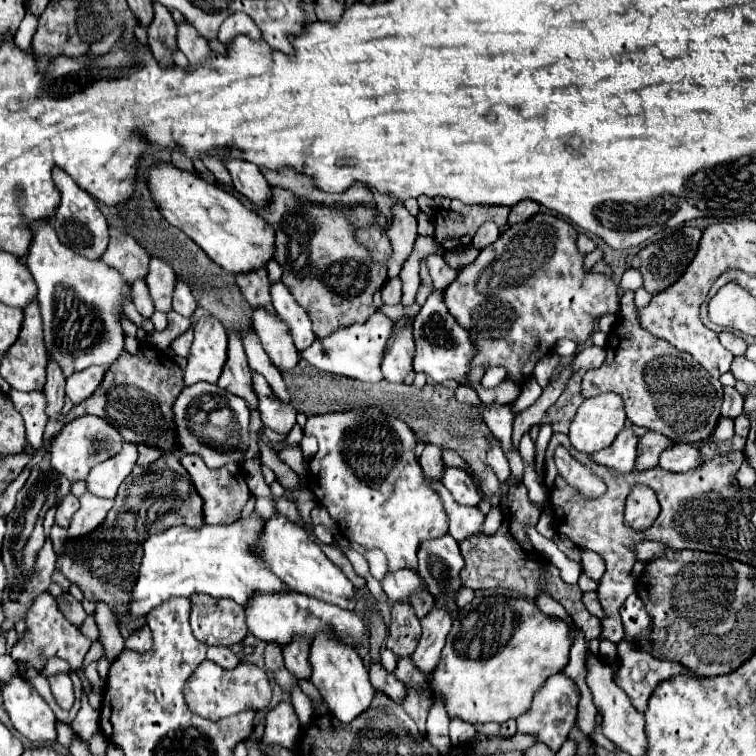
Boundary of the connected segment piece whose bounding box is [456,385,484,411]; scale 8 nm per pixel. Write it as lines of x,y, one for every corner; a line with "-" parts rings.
458,385
458,387
456,387
456,401
458,401
458,403
476,405
480,411
484,411
484,409
482,409
482,405
480,405
480,401
478,401
476,391
474,391
472,387
468,387
468,385

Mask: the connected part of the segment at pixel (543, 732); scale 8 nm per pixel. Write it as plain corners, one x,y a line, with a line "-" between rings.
556,673
550,675
542,689
538,689
538,693
532,699
530,709
518,717
518,731
520,733
534,733
538,735
538,741
550,745
550,749
558,751
564,743
564,739
568,737
568,731
576,719
576,705
578,705
578,689
574,685
572,679
568,679
564,673

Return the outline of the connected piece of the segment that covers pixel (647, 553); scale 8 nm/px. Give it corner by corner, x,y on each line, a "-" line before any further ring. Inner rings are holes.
642,541
636,545
636,559
638,561
648,561
650,557
662,557
666,555
670,547
662,545
662,543
654,543
654,541

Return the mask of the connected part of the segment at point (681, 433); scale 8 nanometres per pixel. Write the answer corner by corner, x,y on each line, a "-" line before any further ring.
624,293
620,299
618,323
608,335
604,363
598,369
590,369
582,379
584,397
606,391
622,395
626,415
634,425
664,433
678,443
692,445
708,439
720,417
722,383
710,377
688,353
656,339
638,325
634,293

